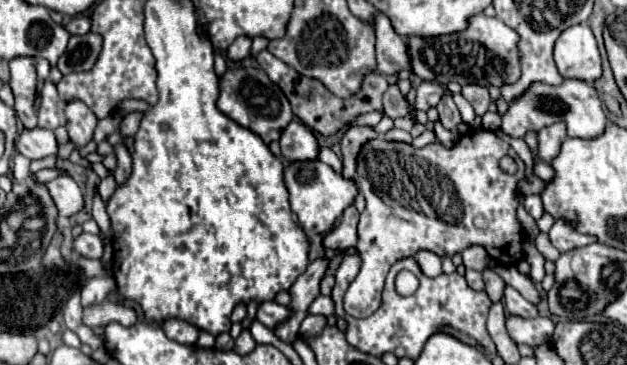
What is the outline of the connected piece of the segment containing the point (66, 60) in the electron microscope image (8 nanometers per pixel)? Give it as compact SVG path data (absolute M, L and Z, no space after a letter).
M89 32L83 36L71 36L65 54L59 58L57 68L61 74L71 72L87 72L95 66L103 48L103 38L97 32Z

